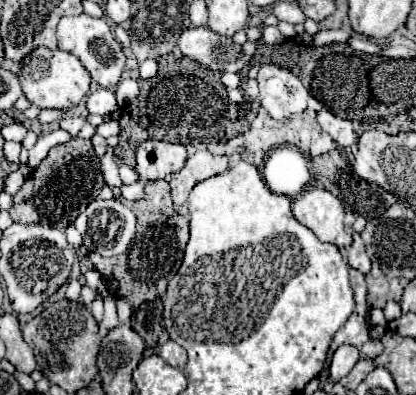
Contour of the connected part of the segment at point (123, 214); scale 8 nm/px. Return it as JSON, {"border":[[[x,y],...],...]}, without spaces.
{"border":[[[96,199],[74,221],[84,237],[88,251],[98,251],[104,257],[114,257],[126,251],[134,237],[134,213],[116,199]]]}

